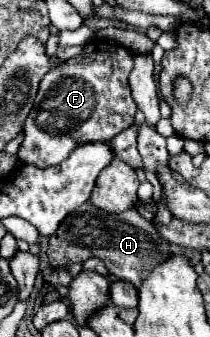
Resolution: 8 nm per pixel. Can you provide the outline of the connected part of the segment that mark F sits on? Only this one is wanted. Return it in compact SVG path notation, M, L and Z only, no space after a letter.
M94 40L84 46L80 56L50 70L42 78L34 106L26 118L18 160L38 168L56 166L68 158L76 146L100 140L110 142L124 126L130 126L138 110L128 90L132 66L134 56L128 54L124 46Z

